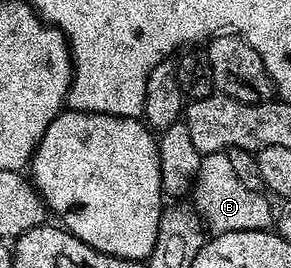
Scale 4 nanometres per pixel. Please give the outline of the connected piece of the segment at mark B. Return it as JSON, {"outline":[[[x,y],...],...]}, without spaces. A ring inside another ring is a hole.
{"outline":[[[225,152],[202,157],[197,178],[193,182],[191,205],[213,234],[270,229],[275,222],[275,206],[268,200],[270,201],[262,191],[251,191],[236,179]]]}

